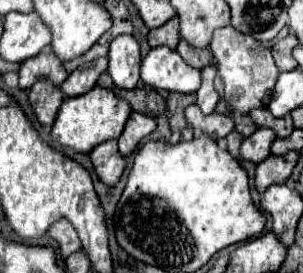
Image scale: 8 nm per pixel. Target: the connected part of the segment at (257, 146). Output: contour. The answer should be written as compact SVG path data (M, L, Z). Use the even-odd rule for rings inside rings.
M257 128L255 134L245 138L245 142L241 144L241 156L245 160L263 162L271 154L269 148L273 140L275 140L275 132L271 128Z

